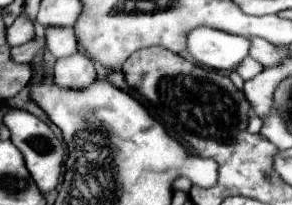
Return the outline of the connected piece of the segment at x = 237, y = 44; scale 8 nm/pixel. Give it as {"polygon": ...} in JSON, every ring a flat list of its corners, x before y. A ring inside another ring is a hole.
{"polygon":[[211,27,193,29,187,37,187,45,189,53,199,65,217,71,233,71,249,55,251,49,249,39,213,31]]}

